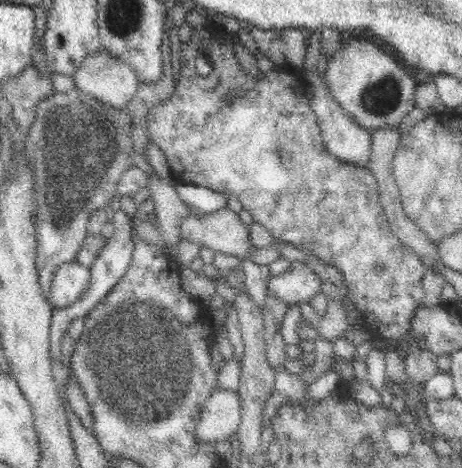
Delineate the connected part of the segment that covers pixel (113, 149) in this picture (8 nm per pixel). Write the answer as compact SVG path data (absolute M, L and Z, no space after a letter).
M79 89L68 93L57 92L38 105L34 123L27 130L26 154L34 162L36 170L36 204L39 211L36 227L39 246L37 265L40 286L49 301L50 285L56 269L64 263L75 262L76 255L87 237L89 218L97 209L108 205L113 195L118 194L117 183L120 176L132 165L129 160L132 147L132 133L128 133L130 118L128 112L106 107Z

